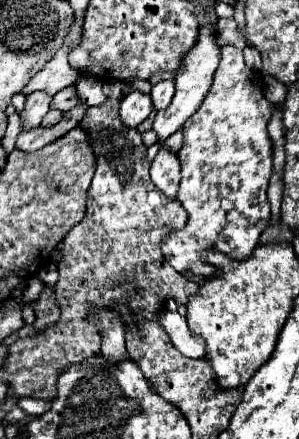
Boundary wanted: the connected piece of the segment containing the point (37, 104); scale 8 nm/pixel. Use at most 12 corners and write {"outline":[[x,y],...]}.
{"outline":[[32,92],[20,112],[22,132],[40,126],[52,96]]}

